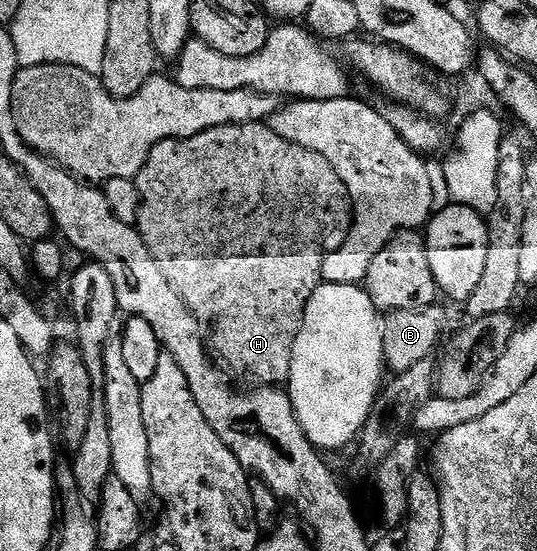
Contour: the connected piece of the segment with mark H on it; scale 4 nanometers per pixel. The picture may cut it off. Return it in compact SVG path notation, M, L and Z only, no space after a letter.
M266 121L246 122L214 126L188 138L161 140L155 145L153 152L149 152L141 172L135 178L135 187L139 190L138 232L145 240L153 260L157 260L165 280L169 280L171 287L179 293L180 300L195 313L200 323L209 327L209 346L214 357L224 367L232 366L237 373L244 374L251 384L278 387L286 383L293 356L293 344L303 323L303 313L309 304L309 296L313 296L315 289L323 282L324 257L328 252L337 249L351 231L351 197L347 194L341 176L337 176L333 164L329 164L325 156L309 148L301 148L301 144L281 140L281 136L277 136L277 132L273 132L273 128Z

